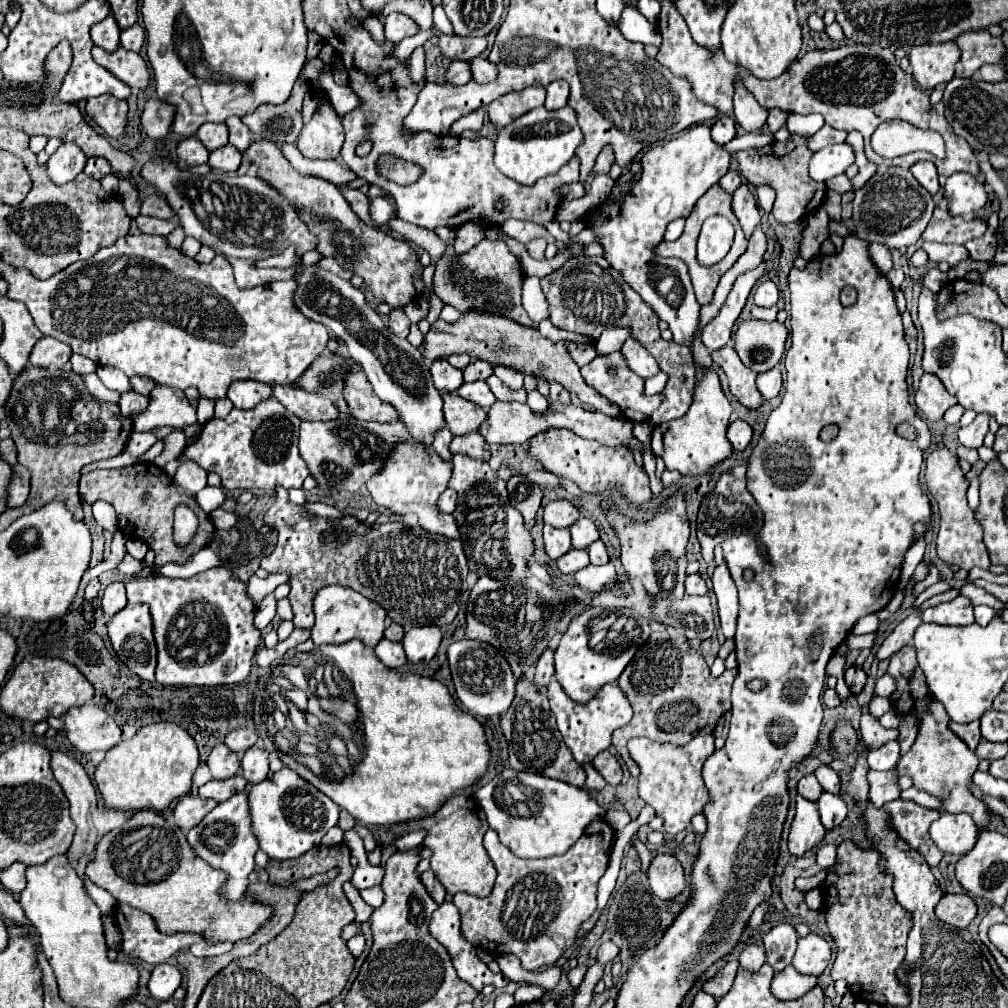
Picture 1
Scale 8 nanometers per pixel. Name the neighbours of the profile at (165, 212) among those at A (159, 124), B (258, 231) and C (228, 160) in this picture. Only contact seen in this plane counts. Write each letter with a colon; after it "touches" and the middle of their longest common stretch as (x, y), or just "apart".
A: apart
B: touches (169, 204)
C: apart

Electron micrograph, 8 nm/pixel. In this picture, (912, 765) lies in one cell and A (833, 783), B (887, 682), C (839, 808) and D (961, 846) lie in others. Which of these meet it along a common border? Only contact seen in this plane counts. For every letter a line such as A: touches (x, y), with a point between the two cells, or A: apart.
A: apart
B: touches (895, 682)
C: apart
D: touches (963, 812)

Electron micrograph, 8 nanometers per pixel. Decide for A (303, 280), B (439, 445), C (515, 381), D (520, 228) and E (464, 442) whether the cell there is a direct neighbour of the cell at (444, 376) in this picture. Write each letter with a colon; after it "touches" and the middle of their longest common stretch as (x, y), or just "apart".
A: touches (433, 380)
B: apart
C: apart
D: apart
E: apart

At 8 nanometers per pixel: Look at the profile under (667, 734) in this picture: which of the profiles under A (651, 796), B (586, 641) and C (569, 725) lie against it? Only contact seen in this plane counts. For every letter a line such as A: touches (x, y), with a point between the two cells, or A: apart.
A: touches (659, 741)
B: touches (633, 656)
C: touches (630, 706)

